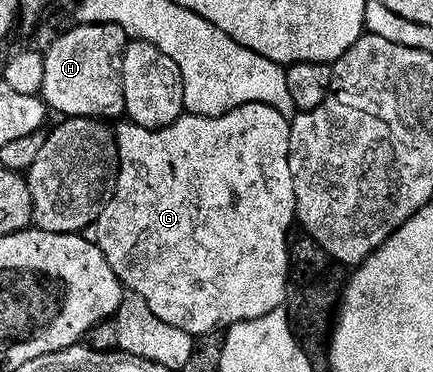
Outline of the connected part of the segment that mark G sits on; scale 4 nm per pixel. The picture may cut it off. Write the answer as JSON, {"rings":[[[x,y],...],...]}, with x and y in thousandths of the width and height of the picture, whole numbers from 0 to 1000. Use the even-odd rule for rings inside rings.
{"rings":[[[575,277],[529,298],[522,309],[418,309],[409,325],[386,341],[353,352],[298,325],[270,333],[273,366],[273,495],[263,511],[263,543],[249,548],[240,573],[231,573],[222,602],[222,651],[240,680],[249,712],[259,712],[259,734],[282,761],[293,785],[333,798],[342,825],[360,852],[425,884],[436,901],[460,901],[510,892],[545,868],[577,863],[605,852],[654,823],[665,804],[661,769],[674,753],[670,726],[670,608],[684,599],[684,508],[674,487],[670,452],[670,333],[663,312],[649,309],[637,293],[598,277]]]}

